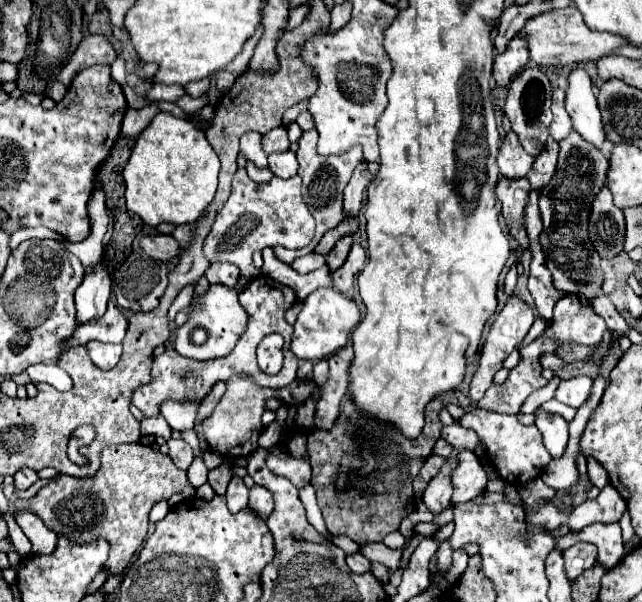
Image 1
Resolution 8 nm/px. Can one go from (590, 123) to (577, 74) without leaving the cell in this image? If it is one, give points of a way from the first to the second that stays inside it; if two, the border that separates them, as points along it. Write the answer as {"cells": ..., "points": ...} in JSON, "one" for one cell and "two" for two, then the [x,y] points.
{"cells":"one","points":[[581,100]]}

